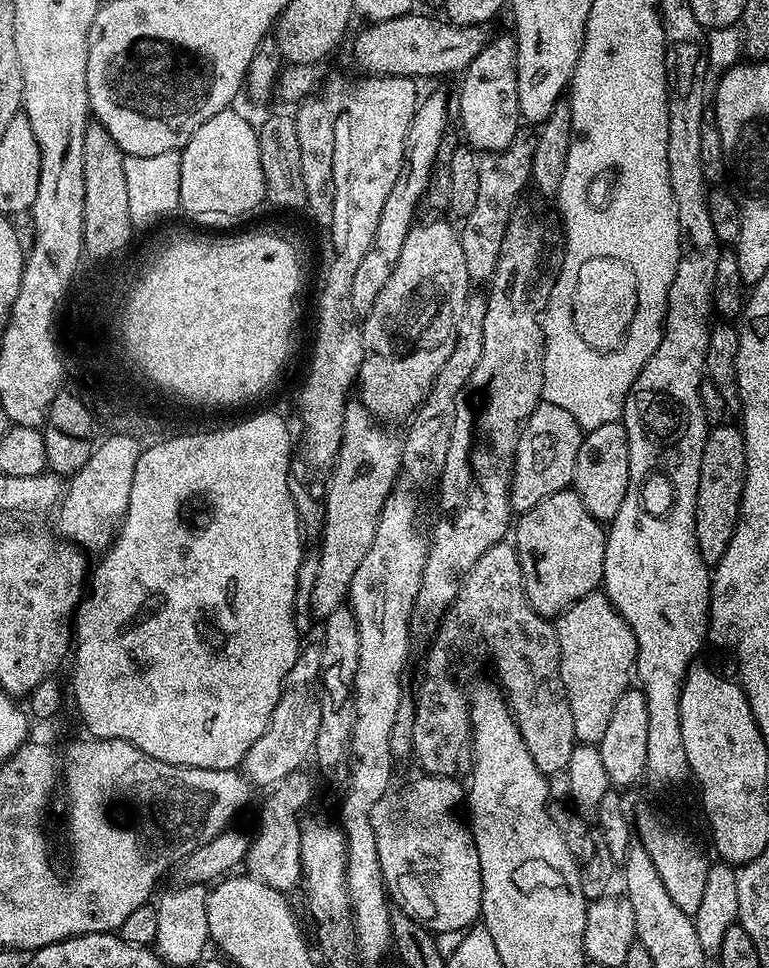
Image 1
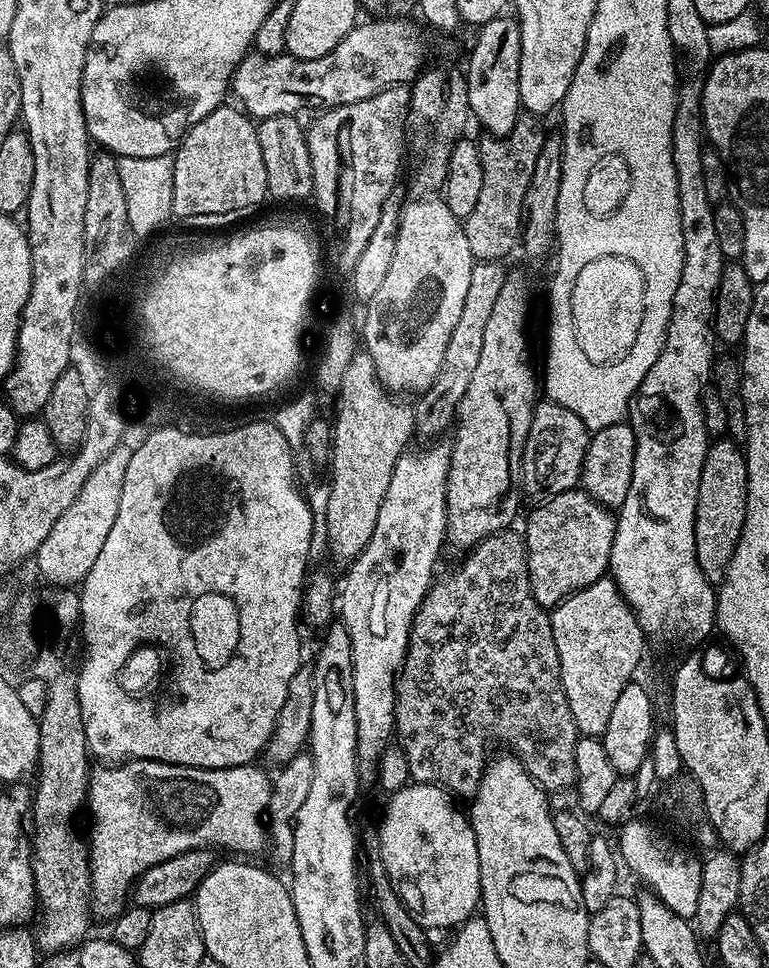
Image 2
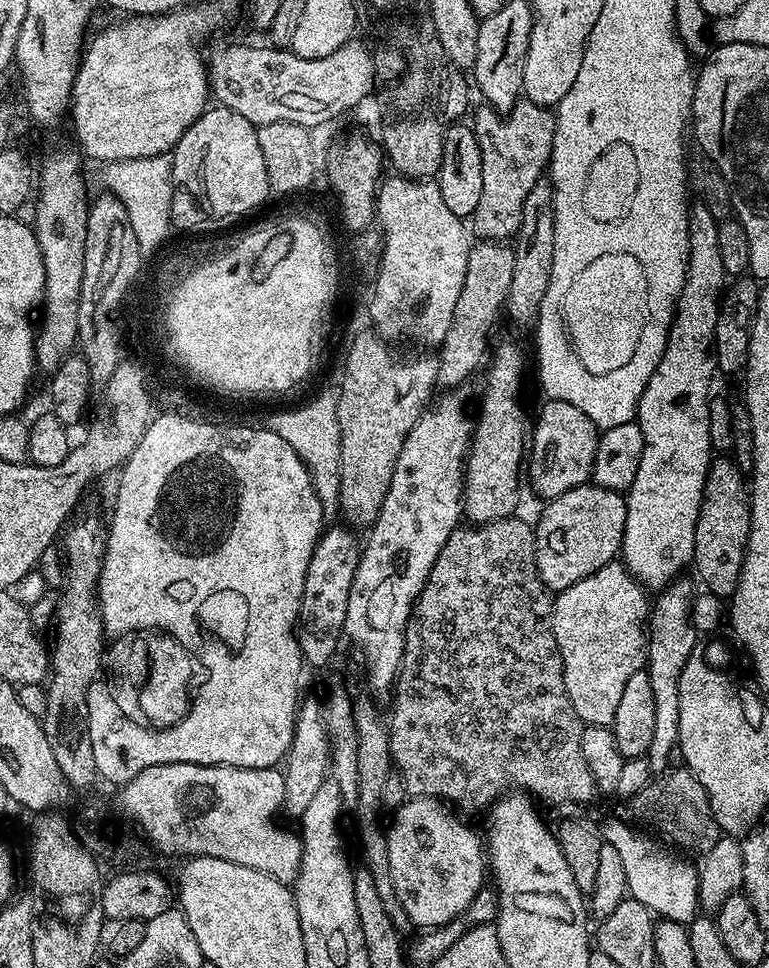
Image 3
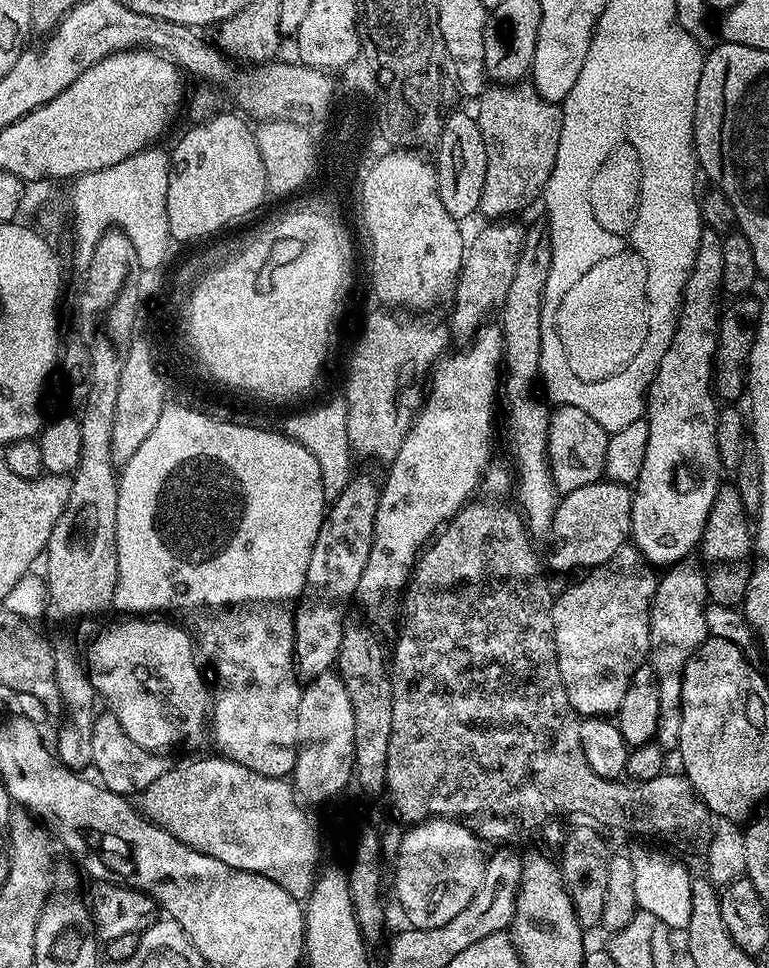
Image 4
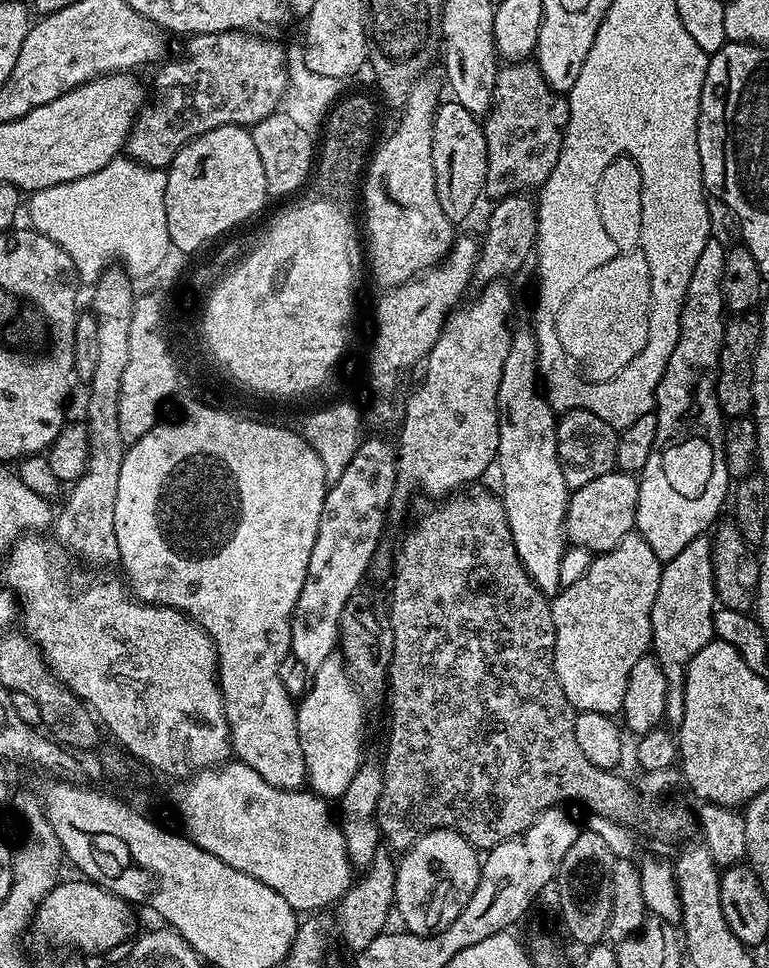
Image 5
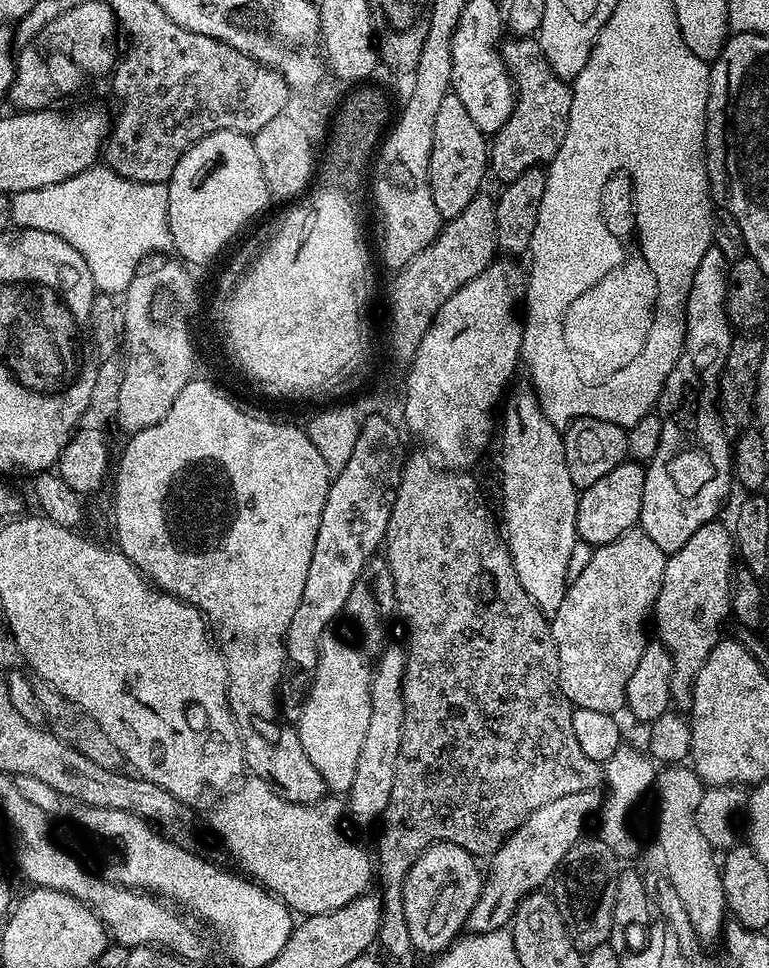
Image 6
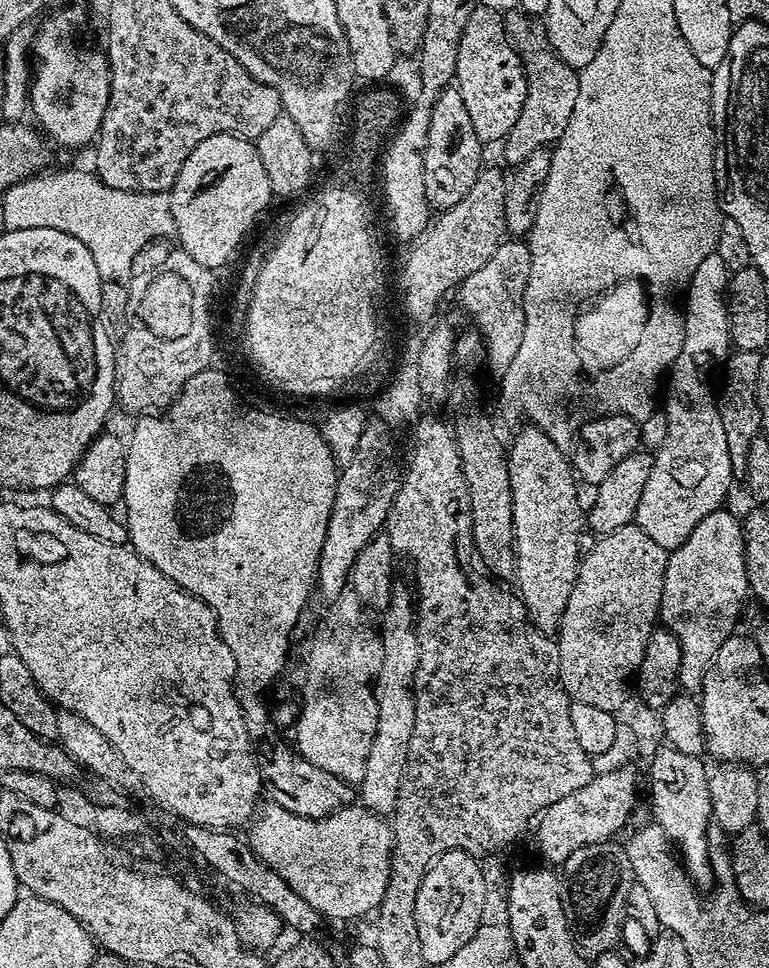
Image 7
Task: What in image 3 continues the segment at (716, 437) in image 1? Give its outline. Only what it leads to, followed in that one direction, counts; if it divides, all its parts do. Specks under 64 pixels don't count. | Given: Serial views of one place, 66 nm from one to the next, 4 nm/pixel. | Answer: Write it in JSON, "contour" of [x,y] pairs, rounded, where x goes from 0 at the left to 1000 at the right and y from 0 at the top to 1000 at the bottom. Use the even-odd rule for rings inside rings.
{"contour":[[[936,471],[921,483],[904,544],[900,587],[925,615],[949,618],[962,598],[964,585],[971,570],[977,518],[969,489],[953,474]]]}

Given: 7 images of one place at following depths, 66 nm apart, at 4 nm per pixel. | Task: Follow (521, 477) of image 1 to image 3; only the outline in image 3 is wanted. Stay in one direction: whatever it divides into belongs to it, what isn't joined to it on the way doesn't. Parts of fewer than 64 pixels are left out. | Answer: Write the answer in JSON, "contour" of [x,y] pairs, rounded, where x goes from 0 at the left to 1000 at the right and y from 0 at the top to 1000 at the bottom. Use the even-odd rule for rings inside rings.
{"contour":[[[730,413],[706,414],[707,423],[694,430],[694,441],[689,446],[689,466],[684,471],[684,496],[692,499],[692,504],[700,511],[707,512],[709,518],[726,514],[736,510],[736,506],[746,506],[752,502],[766,499],[770,495],[770,482],[772,481],[772,469],[780,456],[780,446],[775,438],[752,424],[752,419],[741,419],[741,415]]]}

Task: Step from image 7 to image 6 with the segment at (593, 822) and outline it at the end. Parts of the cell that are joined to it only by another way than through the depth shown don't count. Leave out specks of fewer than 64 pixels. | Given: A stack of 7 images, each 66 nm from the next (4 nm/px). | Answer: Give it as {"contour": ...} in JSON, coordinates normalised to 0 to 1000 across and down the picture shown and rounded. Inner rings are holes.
{"contour":[[[776,815],[739,820],[702,834],[668,862],[661,864],[649,878],[641,880],[637,885],[640,894],[632,897],[624,927],[616,940],[611,940],[609,945],[607,962],[636,963],[661,959],[666,954],[666,946],[671,943],[671,937],[683,926],[706,918],[722,906],[723,896],[758,865],[757,857],[765,845],[771,840],[774,842],[782,833],[783,822]]]}

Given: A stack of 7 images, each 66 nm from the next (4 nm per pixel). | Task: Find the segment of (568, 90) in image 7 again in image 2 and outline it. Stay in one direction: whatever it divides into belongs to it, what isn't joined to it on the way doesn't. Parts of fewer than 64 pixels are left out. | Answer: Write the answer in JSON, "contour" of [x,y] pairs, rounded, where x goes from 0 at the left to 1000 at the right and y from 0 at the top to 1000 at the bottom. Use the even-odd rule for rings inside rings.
{"contour":[[[691,118],[678,119],[668,134],[657,140],[623,142],[624,162],[627,163],[627,196],[622,200],[622,213],[602,224],[601,230],[606,250],[611,250],[615,270],[654,270],[666,259],[672,259],[679,248],[679,205],[684,205],[684,192],[694,180],[700,159],[705,159],[710,133],[704,125]]]}

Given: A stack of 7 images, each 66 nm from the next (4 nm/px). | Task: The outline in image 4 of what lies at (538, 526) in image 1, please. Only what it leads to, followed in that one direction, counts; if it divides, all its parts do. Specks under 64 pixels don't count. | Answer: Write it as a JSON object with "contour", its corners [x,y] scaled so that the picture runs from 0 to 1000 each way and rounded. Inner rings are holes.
{"contour":[[[782,494],[767,502],[757,502],[753,506],[732,509],[727,513],[723,530],[718,532],[718,563],[713,566],[711,586],[718,586],[723,591],[744,591],[748,587],[769,589],[793,581],[793,576],[798,576],[798,572],[804,572],[804,568],[818,561],[822,552],[822,510],[823,505],[818,501],[800,500],[789,494]]]}

